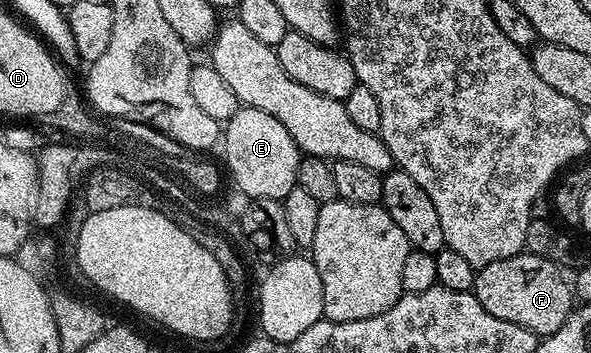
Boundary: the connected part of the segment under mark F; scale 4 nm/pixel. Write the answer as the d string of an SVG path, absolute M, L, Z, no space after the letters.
M526 250L516 256L489 262L489 266L478 269L475 274L474 293L477 302L505 322L525 326L525 330L535 333L536 337L551 336L569 318L573 311L573 288L562 276L560 265L543 256L535 256Z

